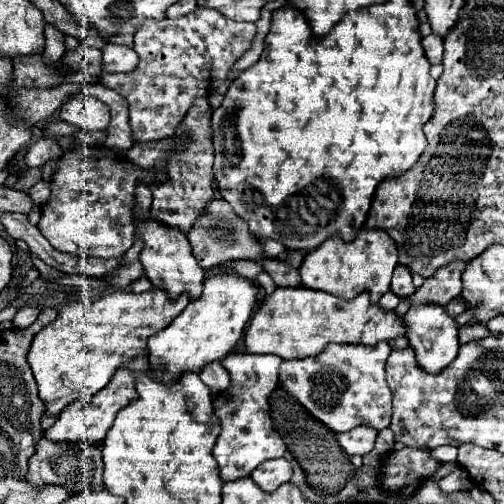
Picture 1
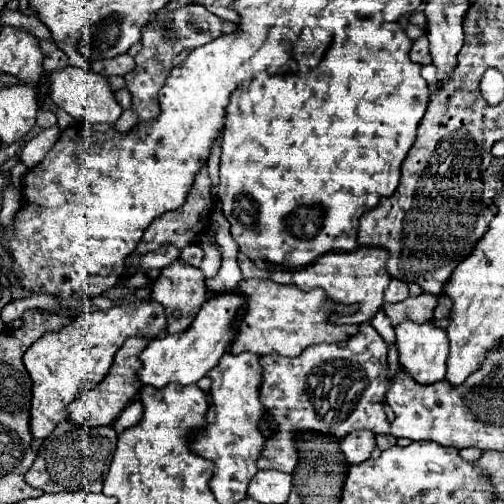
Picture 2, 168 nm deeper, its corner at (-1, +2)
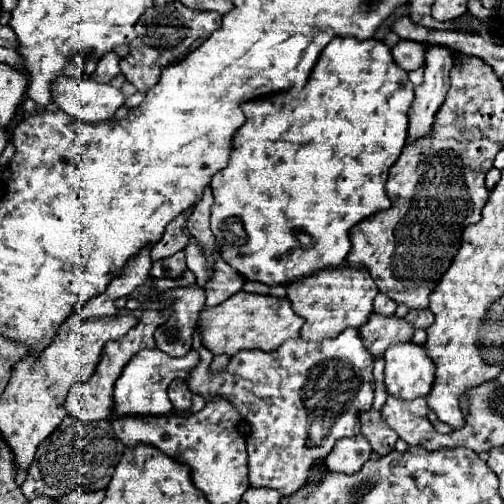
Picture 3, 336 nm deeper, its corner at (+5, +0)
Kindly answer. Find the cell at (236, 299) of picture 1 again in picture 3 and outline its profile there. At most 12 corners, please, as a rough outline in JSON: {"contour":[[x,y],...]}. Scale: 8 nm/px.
{"contour":[[141,350],[123,368],[113,402],[117,416],[161,416],[171,380],[199,364]]}

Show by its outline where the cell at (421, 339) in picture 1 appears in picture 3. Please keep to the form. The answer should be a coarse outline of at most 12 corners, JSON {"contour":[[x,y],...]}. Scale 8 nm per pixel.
{"contour":[[425,344],[385,350],[385,386],[395,398],[427,396],[435,364]]}

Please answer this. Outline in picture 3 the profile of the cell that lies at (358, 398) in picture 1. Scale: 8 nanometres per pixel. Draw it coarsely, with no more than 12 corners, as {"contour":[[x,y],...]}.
{"contour":[[335,338],[245,350],[185,384],[249,422],[249,482],[297,492],[359,434],[373,356]]}

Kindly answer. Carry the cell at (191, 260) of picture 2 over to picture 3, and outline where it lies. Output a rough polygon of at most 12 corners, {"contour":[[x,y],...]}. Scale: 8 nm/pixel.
{"contour":[[185,252],[153,262],[153,278],[181,278],[187,272]]}

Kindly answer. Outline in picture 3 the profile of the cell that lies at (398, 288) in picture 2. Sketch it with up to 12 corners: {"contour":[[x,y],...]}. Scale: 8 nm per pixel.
{"contour":[[379,292],[373,308],[377,314],[395,314],[397,302]]}

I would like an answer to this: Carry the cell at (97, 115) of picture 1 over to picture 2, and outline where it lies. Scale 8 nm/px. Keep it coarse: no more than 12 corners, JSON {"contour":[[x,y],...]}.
{"contour":[[67,66],[49,96],[69,116],[115,124],[121,106],[109,80]]}

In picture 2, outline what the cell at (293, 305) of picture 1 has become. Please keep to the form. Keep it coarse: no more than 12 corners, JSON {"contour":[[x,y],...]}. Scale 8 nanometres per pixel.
{"contour":[[241,280],[231,354],[297,356],[359,326],[323,290]]}

